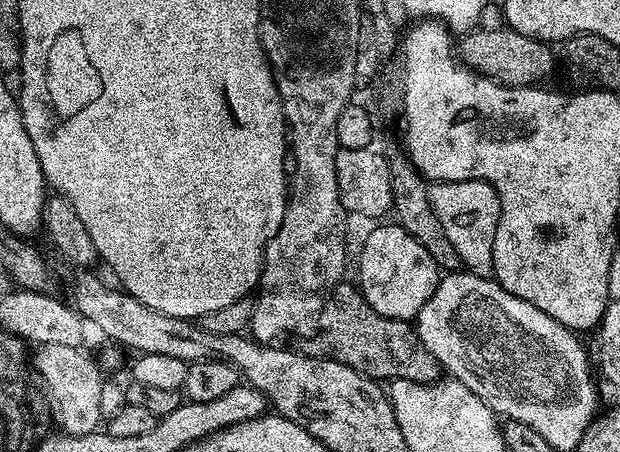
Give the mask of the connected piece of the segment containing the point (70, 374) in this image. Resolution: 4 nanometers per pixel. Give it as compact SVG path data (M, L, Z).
M43 344L40 346L44 354L41 355L40 369L44 370L45 378L51 389L52 407L55 407L56 419L59 419L59 429L66 434L90 434L97 429L100 422L100 405L104 402L104 382L100 379L101 367L79 346L66 344Z

